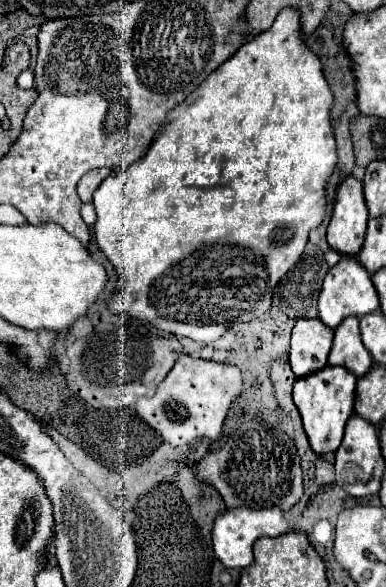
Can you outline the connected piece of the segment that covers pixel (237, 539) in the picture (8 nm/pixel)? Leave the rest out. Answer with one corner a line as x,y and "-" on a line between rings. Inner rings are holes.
233,508
227,510
225,514
215,518
213,524
213,550
217,558
227,566
227,568
245,568
253,562
253,544
261,536
281,536
285,534
287,522
283,518
281,508
265,508
265,510
251,510
251,508

